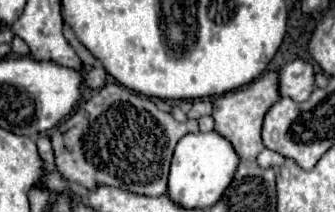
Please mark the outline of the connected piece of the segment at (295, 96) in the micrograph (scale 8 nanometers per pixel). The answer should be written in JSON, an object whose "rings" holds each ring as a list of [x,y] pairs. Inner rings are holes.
{"rings":[[[296,58],[280,68],[280,94],[296,102],[304,102],[314,90],[314,66]]]}

